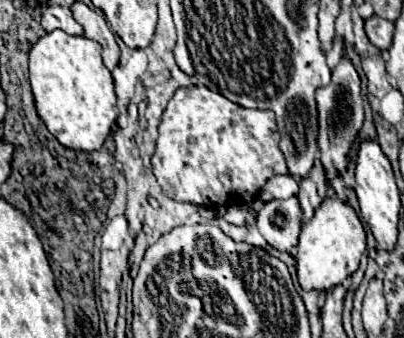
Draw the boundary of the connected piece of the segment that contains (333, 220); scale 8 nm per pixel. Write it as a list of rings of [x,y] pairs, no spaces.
[[[328,196],[314,212],[314,216],[302,226],[300,230],[300,244],[298,244],[298,282],[304,290],[330,290],[332,286],[342,284],[360,264],[360,256],[366,250],[366,232],[364,226],[356,214],[356,210],[348,204],[342,202],[338,196]]]

